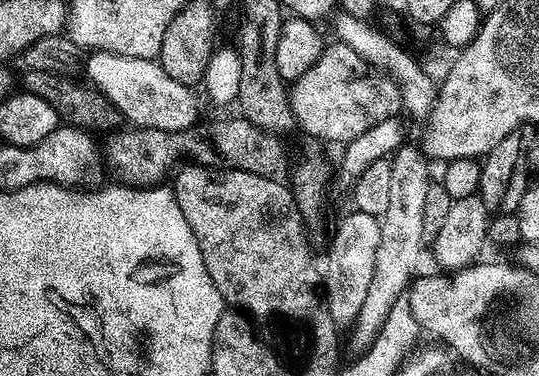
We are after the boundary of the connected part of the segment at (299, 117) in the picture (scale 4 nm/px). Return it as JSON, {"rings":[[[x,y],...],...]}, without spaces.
{"rings":[[[340,42],[326,43],[323,54],[307,74],[292,81],[289,101],[293,119],[306,137],[344,146],[359,138],[371,126],[394,119],[402,111],[401,92],[397,83],[359,58],[351,46]]]}

